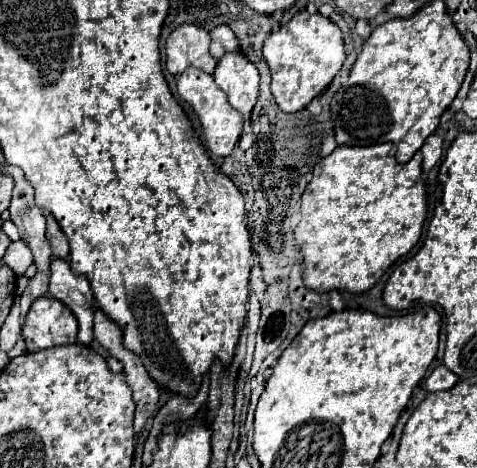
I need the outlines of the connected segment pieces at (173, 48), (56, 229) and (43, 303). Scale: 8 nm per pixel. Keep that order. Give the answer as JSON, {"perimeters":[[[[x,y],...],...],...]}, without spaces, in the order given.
{"perimeters":[[[[179,25],[171,31],[165,43],[167,71],[181,75],[187,67],[197,67],[213,73],[217,61],[209,53],[209,33],[197,25]]],[[[47,215],[47,239],[51,243],[51,251],[55,257],[59,259],[67,259],[69,257],[69,243],[65,233],[61,231],[57,219],[53,215]]],[[[41,297],[31,305],[25,317],[23,339],[27,343],[27,351],[75,343],[77,319],[61,301],[53,297]]]]}

